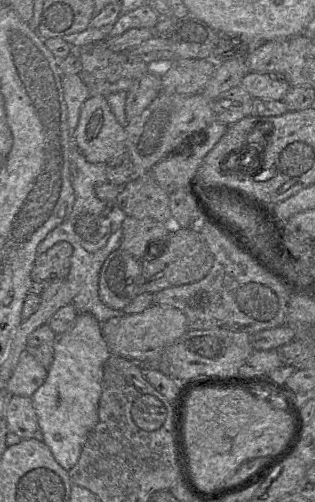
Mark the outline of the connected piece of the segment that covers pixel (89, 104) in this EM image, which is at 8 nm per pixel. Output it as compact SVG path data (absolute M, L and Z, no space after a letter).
M91 95L82 104L75 141L90 163L106 164L126 150L126 131L106 97Z

